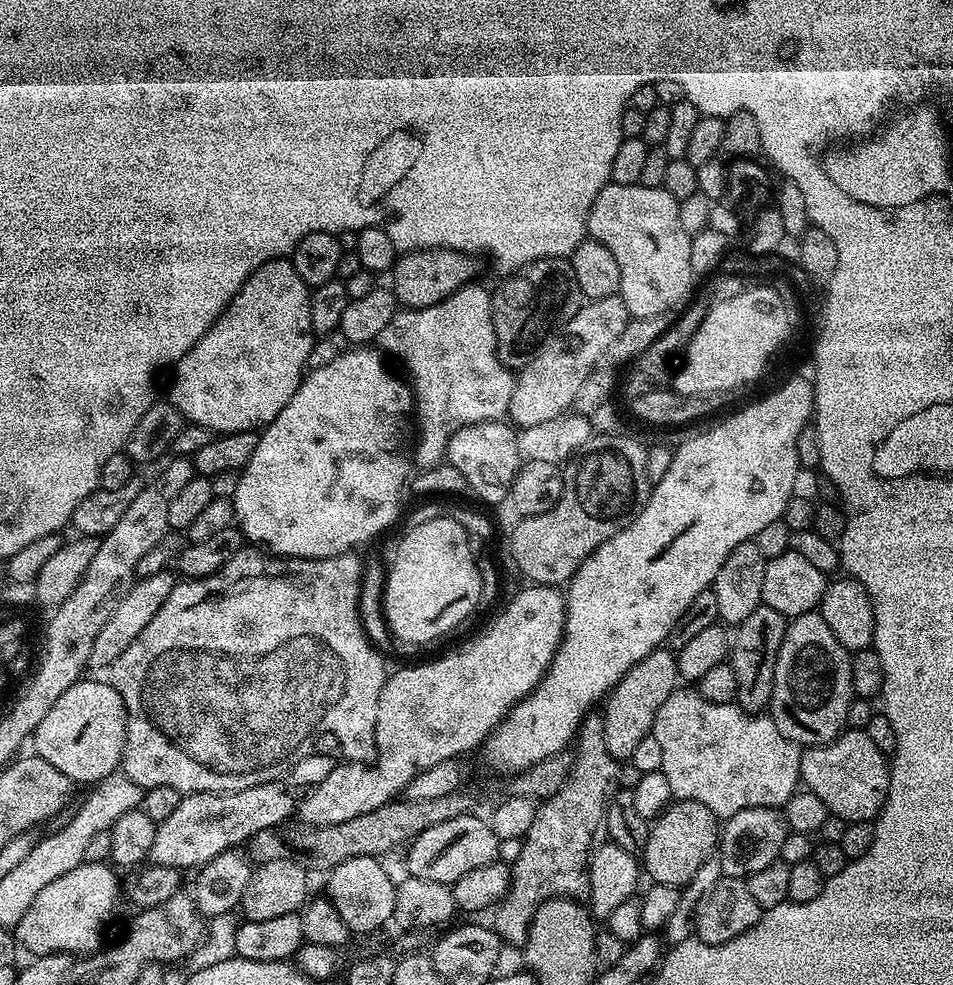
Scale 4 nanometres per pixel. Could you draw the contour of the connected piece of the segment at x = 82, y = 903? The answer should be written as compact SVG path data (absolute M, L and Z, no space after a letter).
M107 863L78 865L70 874L54 878L22 914L22 922L14 929L16 943L33 957L59 956L61 954L91 954L101 947L100 935L104 923L116 912L120 900L120 880Z

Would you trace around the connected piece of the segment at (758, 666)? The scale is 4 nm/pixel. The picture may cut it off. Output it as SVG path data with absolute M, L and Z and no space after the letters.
M767 606L756 608L754 614L750 614L750 618L746 618L735 629L730 640L730 663L734 674L738 677L735 703L745 712L760 714L771 705L774 666L787 629L786 617L778 614L778 610Z

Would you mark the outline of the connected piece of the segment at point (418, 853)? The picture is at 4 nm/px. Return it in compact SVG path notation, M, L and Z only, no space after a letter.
M467 814L450 818L446 822L438 822L426 830L419 832L407 845L407 875L414 878L426 878L426 882L442 882L451 885L462 874L470 870L478 870L478 866L493 863L498 857L501 840L482 815Z

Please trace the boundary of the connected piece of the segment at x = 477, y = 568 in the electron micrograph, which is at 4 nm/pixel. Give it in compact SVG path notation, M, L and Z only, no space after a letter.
M442 514L433 520L427 520L421 524L412 524L409 529L409 532L401 538L400 545L396 548L396 557L392 560L392 569L389 567L386 572L386 583L383 592L383 611L384 617L387 620L388 629L397 641L405 640L408 644L428 644L431 640L436 640L439 636L444 636L447 632L454 631L468 615L477 611L478 598L480 596L480 591L482 590L482 568L480 564L476 565L476 560L472 557L472 545L474 544L470 539L468 532L450 515Z

